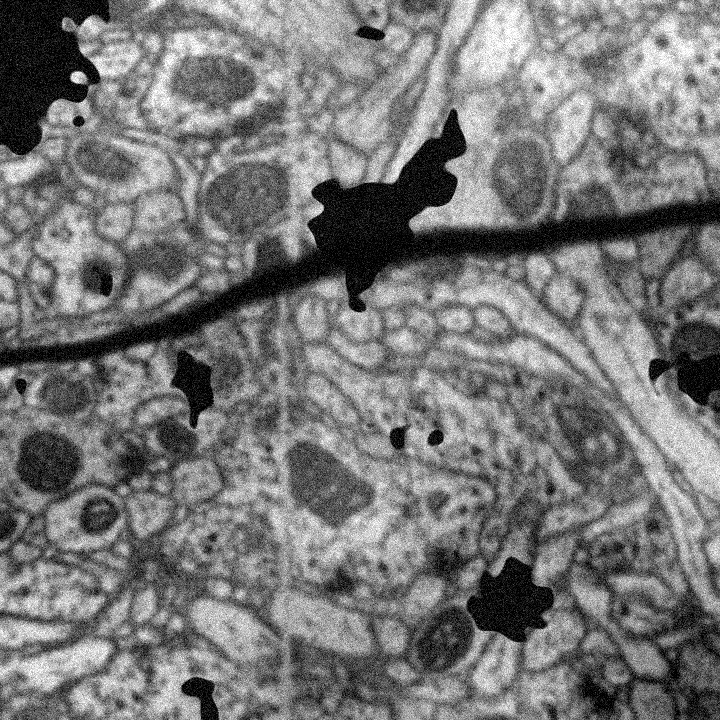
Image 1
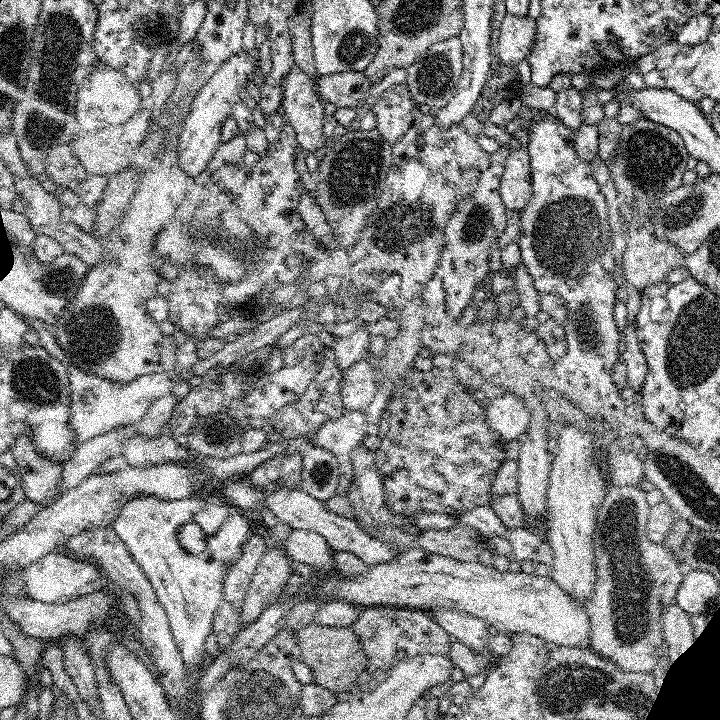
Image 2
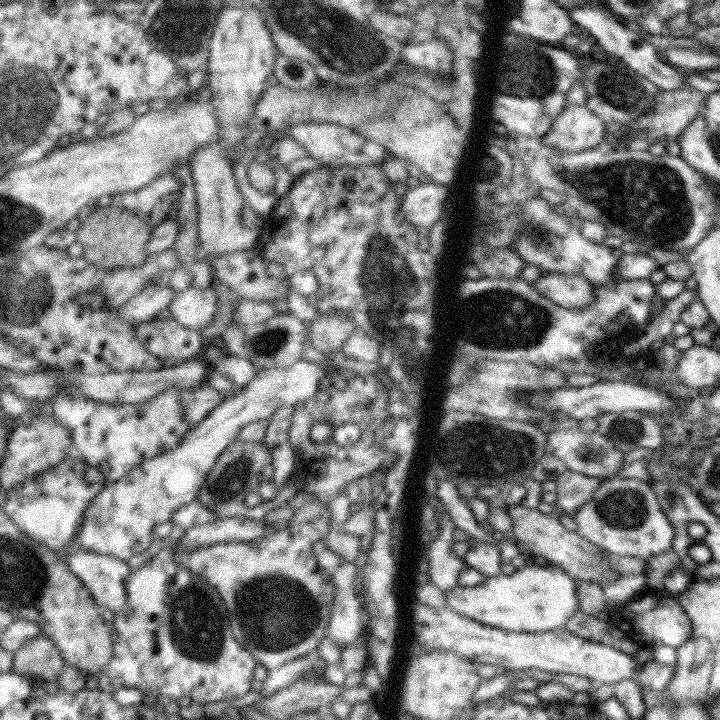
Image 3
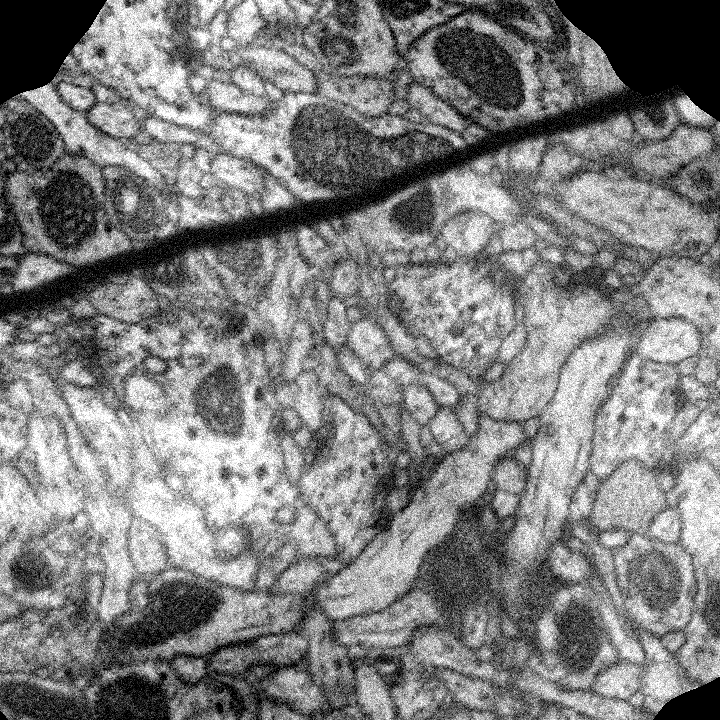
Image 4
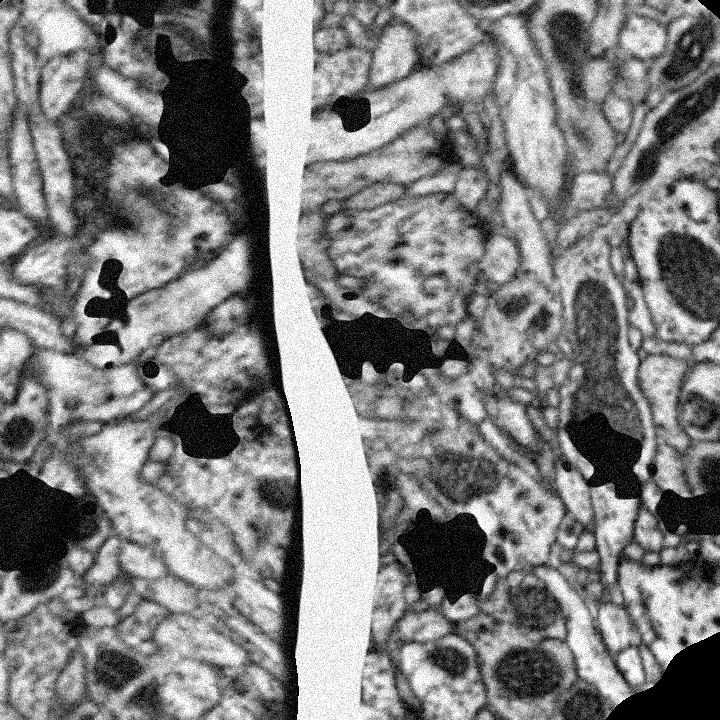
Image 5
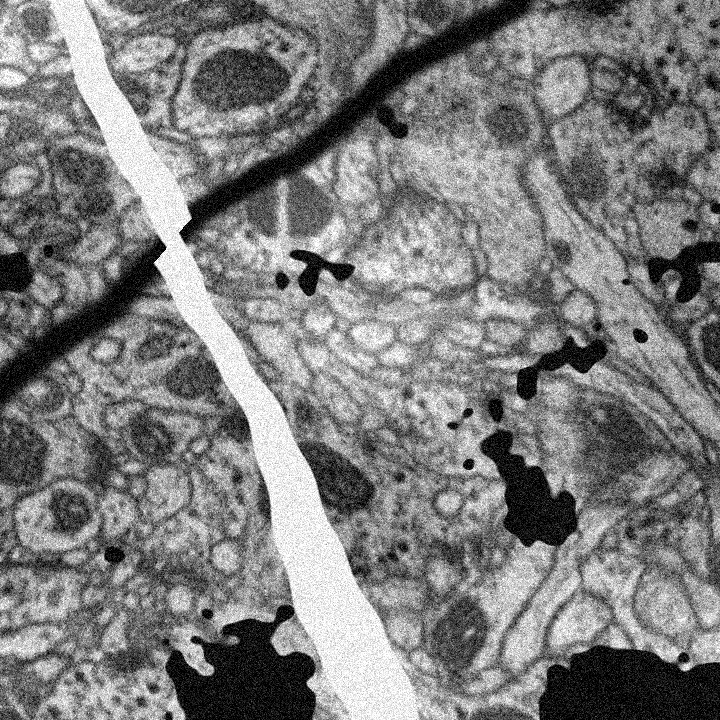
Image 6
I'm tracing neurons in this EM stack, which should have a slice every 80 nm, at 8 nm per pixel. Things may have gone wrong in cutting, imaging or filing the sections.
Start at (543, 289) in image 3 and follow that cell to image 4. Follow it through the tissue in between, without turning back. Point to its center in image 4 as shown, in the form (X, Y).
(242, 174)

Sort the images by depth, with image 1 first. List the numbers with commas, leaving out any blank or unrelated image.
1, 6, 4, 5, 2, 3

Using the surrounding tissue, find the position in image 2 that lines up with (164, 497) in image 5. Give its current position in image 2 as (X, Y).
(150, 280)

